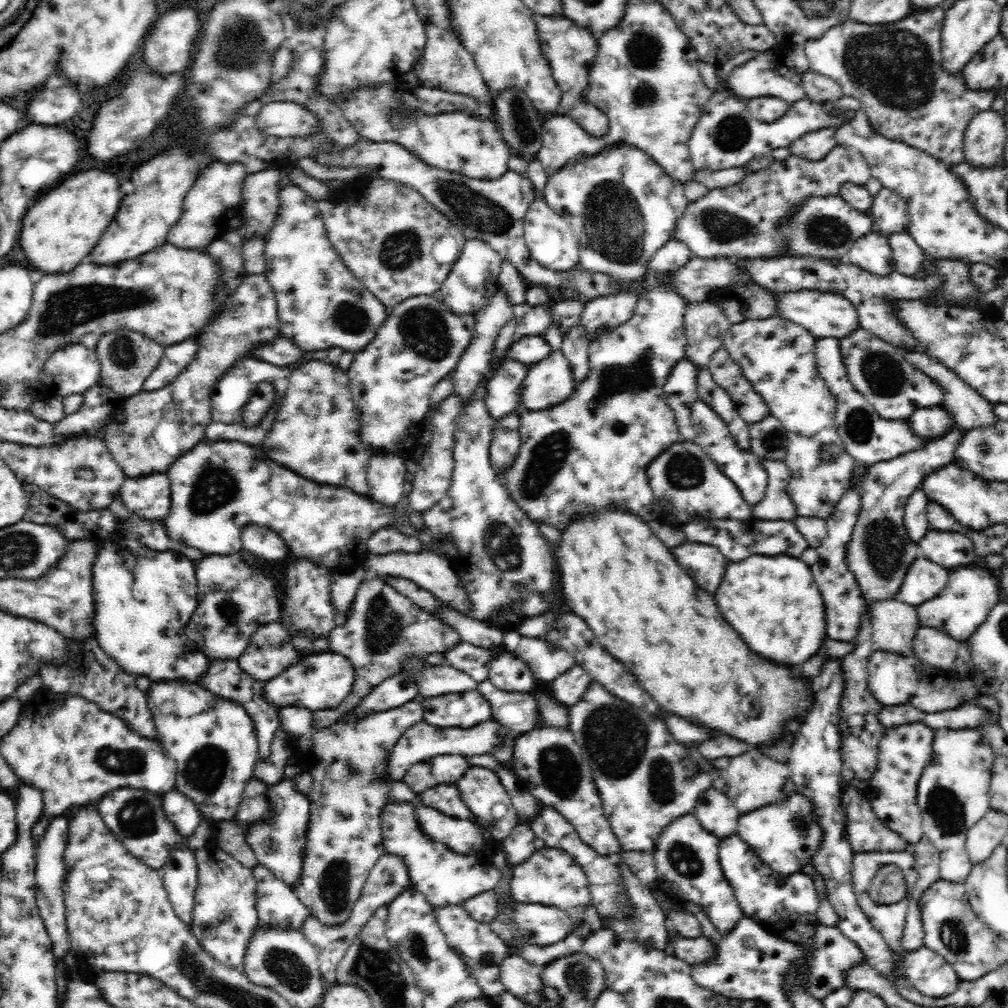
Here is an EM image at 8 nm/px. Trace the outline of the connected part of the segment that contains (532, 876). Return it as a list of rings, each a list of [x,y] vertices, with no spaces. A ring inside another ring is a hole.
[[[542,847],[535,850],[522,863],[514,866],[510,892],[512,899],[517,903],[540,903],[564,910],[569,915],[574,925],[574,932],[578,936],[590,936],[602,929],[602,917],[593,907],[587,876],[574,858],[562,849]]]

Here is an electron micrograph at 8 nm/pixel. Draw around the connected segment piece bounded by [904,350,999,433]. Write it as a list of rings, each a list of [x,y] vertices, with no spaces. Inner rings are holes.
[[[906,350],[904,351],[904,357],[917,367],[920,367],[922,372],[930,375],[930,377],[938,382],[942,389],[944,389],[942,405],[952,415],[953,422],[956,423],[964,433],[973,429],[990,429],[999,422],[999,419],[995,415],[994,403],[987,401],[977,390],[974,390],[962,379],[958,378],[954,372],[946,368],[937,359],[930,356],[930,354],[916,354],[915,352],[907,352]]]

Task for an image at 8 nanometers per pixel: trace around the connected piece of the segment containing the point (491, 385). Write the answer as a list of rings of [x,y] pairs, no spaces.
[[[506,357],[490,375],[483,401],[492,419],[502,419],[519,412],[520,394],[528,370],[526,363]]]

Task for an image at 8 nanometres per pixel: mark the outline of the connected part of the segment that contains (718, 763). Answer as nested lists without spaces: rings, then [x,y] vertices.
[[[755,748],[738,756],[723,756],[714,759],[710,770],[714,770],[714,778],[712,778],[714,786],[712,787],[730,798],[741,815],[758,810],[762,806],[782,804],[796,792],[787,765],[772,760]]]

